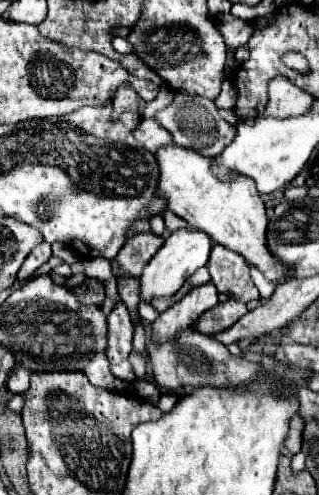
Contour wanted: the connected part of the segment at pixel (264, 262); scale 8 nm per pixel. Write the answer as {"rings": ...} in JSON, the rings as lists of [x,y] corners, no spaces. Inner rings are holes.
{"rings":[[[164,145],[154,153],[160,169],[156,195],[166,199],[166,209],[182,217],[190,227],[208,233],[216,243],[238,251],[244,259],[266,275],[270,281],[280,281],[286,275],[284,265],[280,265],[266,247],[266,207],[260,193],[250,177],[232,177],[232,181],[220,181],[212,173],[214,157],[204,157],[194,149],[184,149],[180,145]]]}

